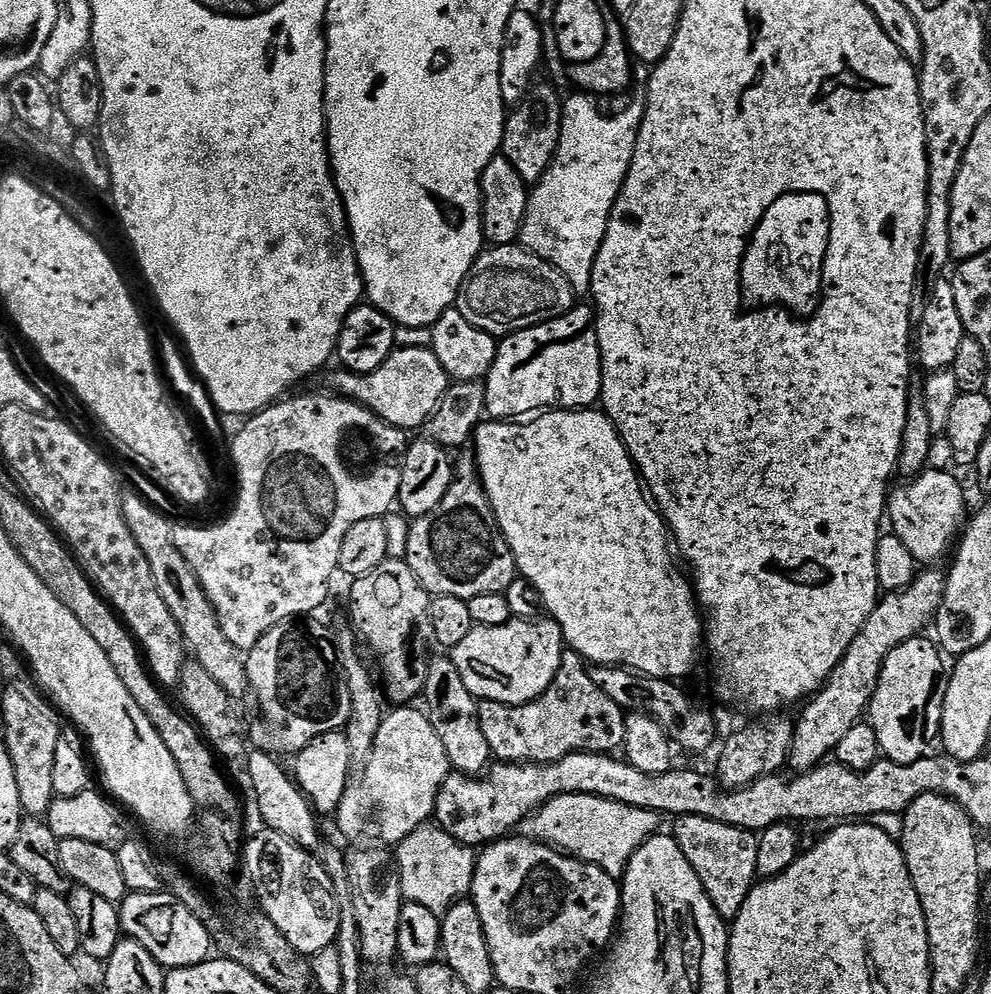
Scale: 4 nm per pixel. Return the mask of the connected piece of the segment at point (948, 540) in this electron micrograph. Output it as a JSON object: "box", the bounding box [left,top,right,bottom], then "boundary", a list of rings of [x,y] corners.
{"box":[886,466,965,566],"boundary":[[[935,466],[929,467],[911,483],[904,482],[901,488],[891,489],[886,516],[890,524],[892,520],[891,531],[902,538],[906,550],[914,554],[916,561],[924,566],[935,565],[932,564],[935,560],[940,560],[948,551],[948,555],[953,551],[965,527],[964,488],[950,473]]]}

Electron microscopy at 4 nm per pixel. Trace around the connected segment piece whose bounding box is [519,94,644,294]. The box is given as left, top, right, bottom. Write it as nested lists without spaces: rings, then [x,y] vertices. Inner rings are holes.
[[[575,94],[563,101],[564,117],[560,141],[556,147],[556,157],[544,176],[535,181],[528,197],[528,214],[520,231],[519,243],[529,252],[550,261],[570,282],[573,293],[591,293],[592,271],[598,258],[598,250],[606,238],[608,223],[628,171],[632,168],[632,159],[636,149],[636,139],[640,133],[640,124],[644,121],[644,104],[628,104],[621,112],[604,112],[599,99],[591,94]]]

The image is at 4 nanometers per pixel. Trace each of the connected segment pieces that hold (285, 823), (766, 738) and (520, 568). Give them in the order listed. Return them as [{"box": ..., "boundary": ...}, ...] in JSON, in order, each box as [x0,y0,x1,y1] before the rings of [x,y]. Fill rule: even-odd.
[{"box":[247,751,321,850],"boundary":[[[251,751],[247,764],[248,782],[251,793],[258,800],[260,813],[269,831],[282,834],[286,839],[305,850],[316,850],[321,847],[320,832],[316,829],[317,817],[308,803],[304,793],[296,782],[284,772],[283,768],[268,754]]]},{"box":[714,714,794,788],"boundary":[[[760,714],[753,724],[740,728],[724,744],[716,760],[714,775],[721,788],[745,788],[763,776],[777,775],[787,765],[790,746],[794,738],[794,724],[784,714]]]},{"box":[474,410,706,681],"boundary":[[[548,410],[535,419],[533,424],[489,419],[477,428],[474,437],[474,459],[480,469],[480,481],[484,484],[498,526],[514,554],[517,573],[530,581],[538,594],[542,594],[545,613],[562,630],[565,645],[577,652],[589,665],[623,666],[641,672],[643,676],[683,681],[683,676],[690,675],[696,668],[696,659],[700,656],[700,648],[702,652],[702,641],[706,636],[706,624],[702,619],[702,609],[696,598],[693,581],[689,577],[687,580],[672,565],[673,549],[670,547],[668,525],[664,523],[664,517],[660,515],[655,503],[646,495],[640,473],[632,463],[632,456],[626,446],[620,441],[619,432],[600,410]]]}]

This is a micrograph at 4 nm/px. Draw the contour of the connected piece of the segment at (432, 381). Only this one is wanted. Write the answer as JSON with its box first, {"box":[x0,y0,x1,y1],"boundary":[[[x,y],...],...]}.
{"box":[331,347,450,430],"boundary":[[[397,347],[390,358],[386,358],[386,362],[370,374],[339,371],[332,376],[331,391],[335,395],[354,400],[390,426],[405,430],[423,429],[427,425],[450,383],[442,362],[438,362],[431,348]]]}

